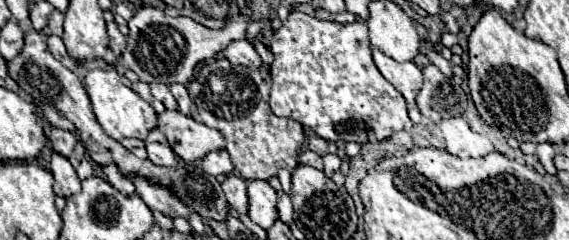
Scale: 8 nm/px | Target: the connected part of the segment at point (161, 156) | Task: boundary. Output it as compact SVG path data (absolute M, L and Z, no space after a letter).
M146 144L146 150L148 150L148 158L158 164L158 166L176 166L178 160L176 160L176 154L172 152L172 148L168 144Z

